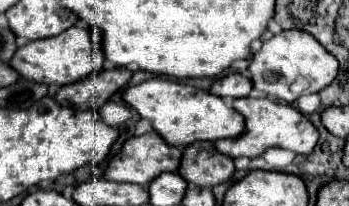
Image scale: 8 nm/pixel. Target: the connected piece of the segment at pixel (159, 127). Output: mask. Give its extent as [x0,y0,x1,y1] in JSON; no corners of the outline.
[123,78,245,146]

